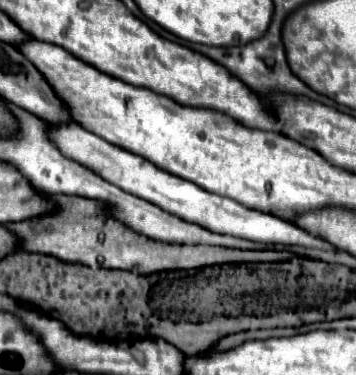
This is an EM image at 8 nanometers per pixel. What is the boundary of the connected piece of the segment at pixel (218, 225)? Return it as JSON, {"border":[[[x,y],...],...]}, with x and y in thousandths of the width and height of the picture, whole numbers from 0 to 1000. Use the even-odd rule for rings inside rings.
{"border":[[[202,325],[202,331],[174,331],[174,336],[146,336],[140,368],[180,405],[180,416],[197,416],[202,427],[258,448],[270,464],[281,464],[309,491],[354,507],[360,517],[404,528],[404,533],[461,555],[466,565],[483,565],[489,576],[500,576],[511,587],[567,597],[573,608],[584,608],[596,619],[646,624],[646,629],[663,629],[663,635],[685,635],[685,640],[708,640],[708,645],[742,645],[742,651],[854,656],[854,661],[888,661],[888,667],[916,667],[916,672],[949,672],[927,645],[837,608],[820,592],[787,587],[787,581],[747,571],[747,565],[730,565],[730,560],[702,560],[702,555],[669,544],[652,528],[629,528],[629,523],[579,512],[562,496],[534,491],[528,480],[511,480],[511,475],[433,443],[427,432],[404,427],[399,416],[382,416],[382,411],[371,411],[371,405],[360,405],[337,389],[320,389],[320,384],[287,373],[281,363],[230,341],[225,331]]]}

